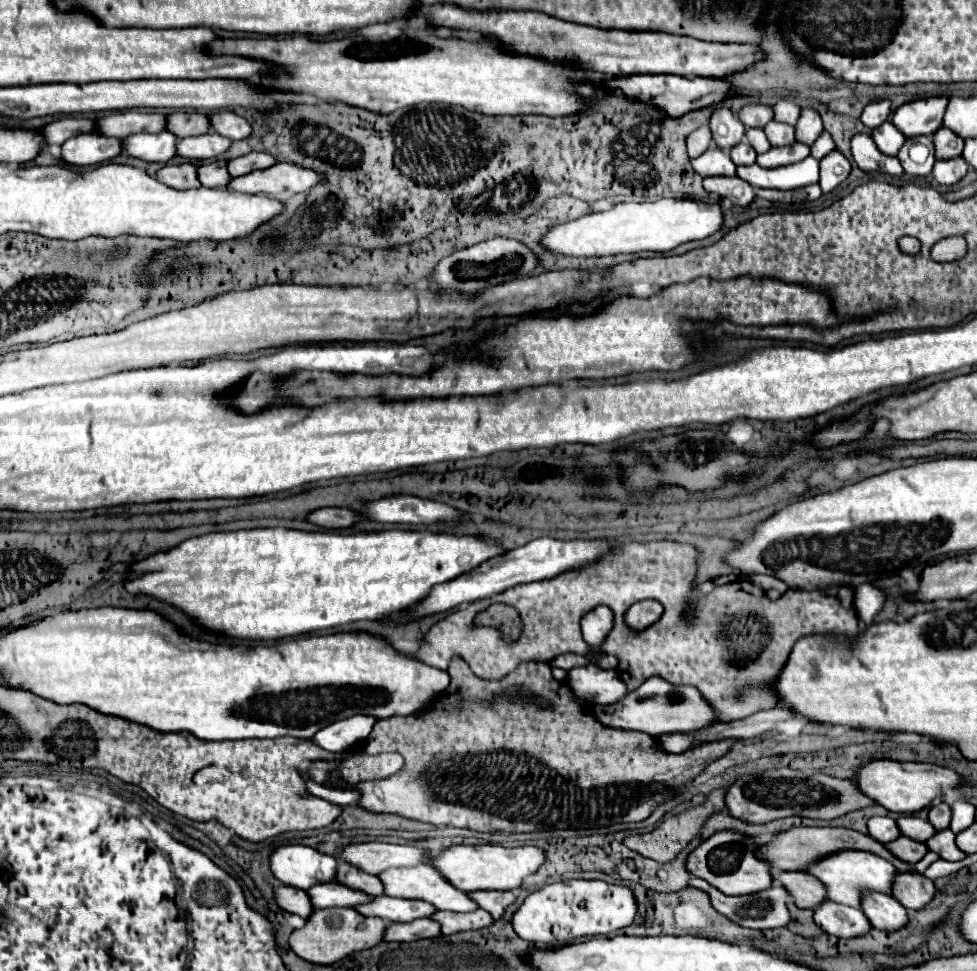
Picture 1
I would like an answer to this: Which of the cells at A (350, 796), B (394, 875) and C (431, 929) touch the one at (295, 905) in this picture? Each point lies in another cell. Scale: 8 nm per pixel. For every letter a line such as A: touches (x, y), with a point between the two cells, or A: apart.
A: apart
B: apart
C: apart

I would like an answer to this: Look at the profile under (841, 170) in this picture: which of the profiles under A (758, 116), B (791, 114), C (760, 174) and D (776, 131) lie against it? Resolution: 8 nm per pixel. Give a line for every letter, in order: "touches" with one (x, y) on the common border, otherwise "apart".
A: apart
B: apart
C: touches (819, 171)
D: apart

